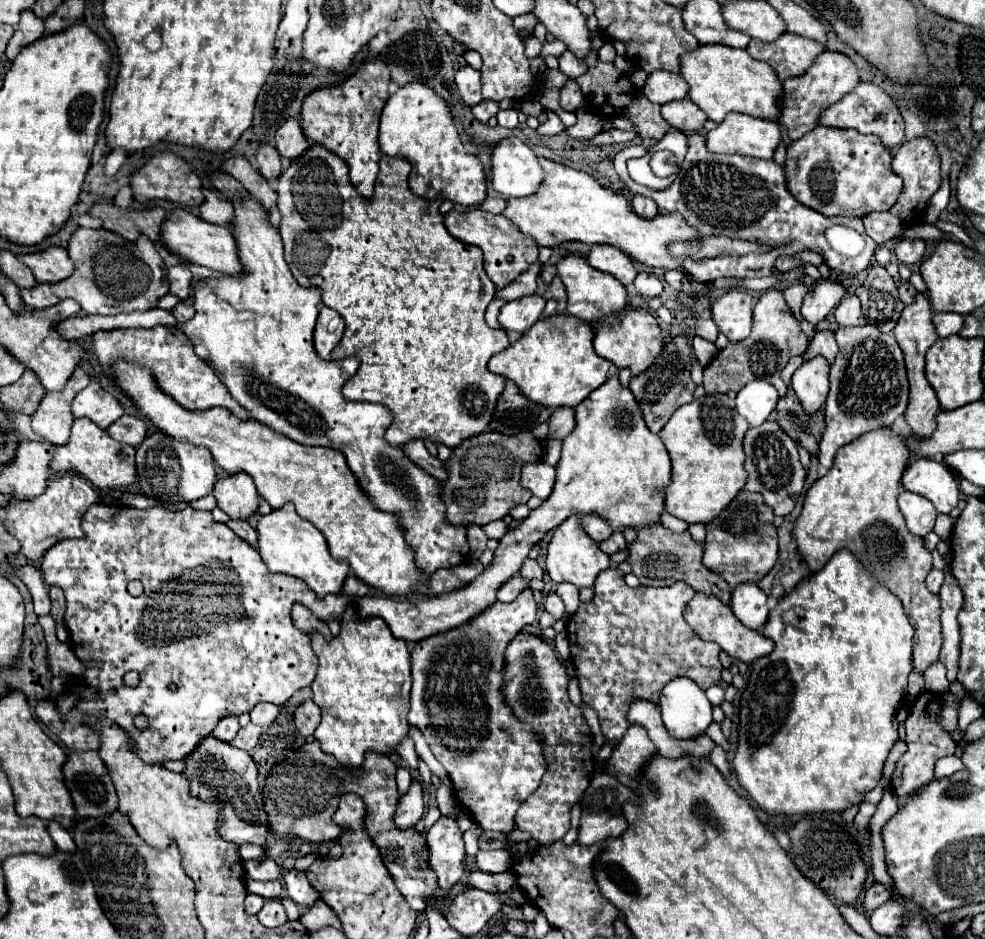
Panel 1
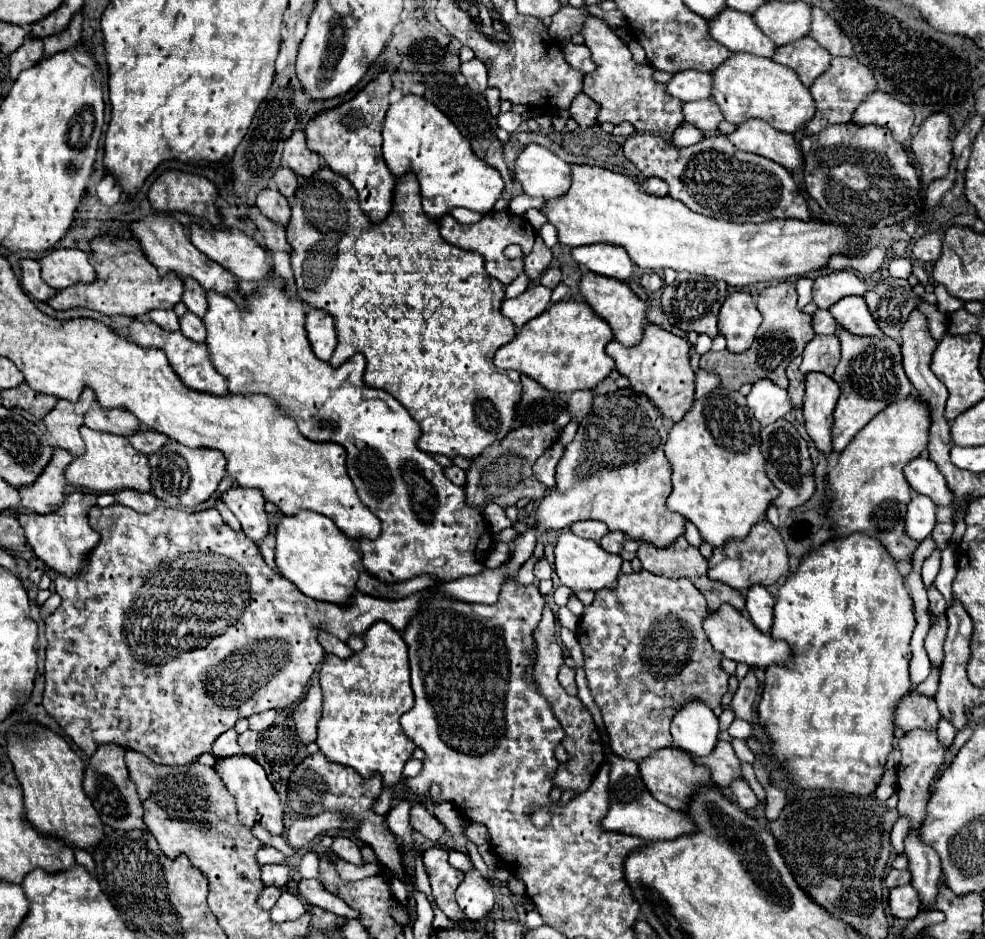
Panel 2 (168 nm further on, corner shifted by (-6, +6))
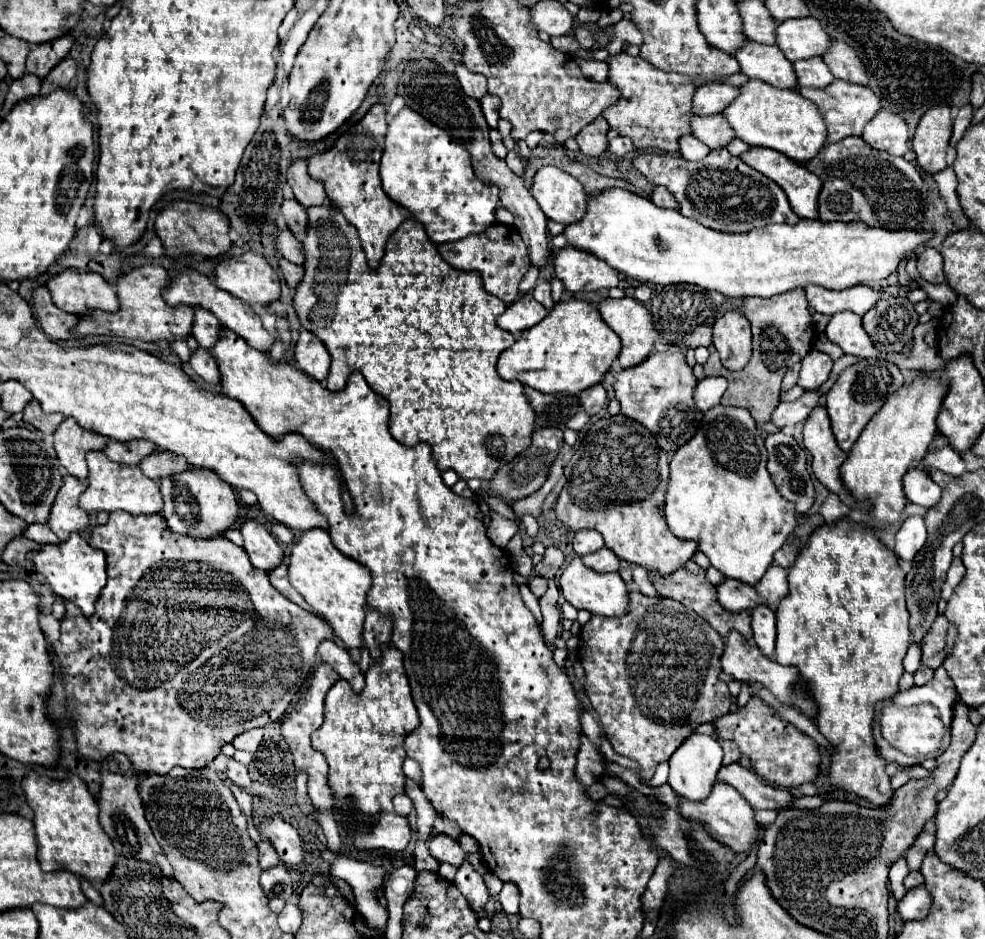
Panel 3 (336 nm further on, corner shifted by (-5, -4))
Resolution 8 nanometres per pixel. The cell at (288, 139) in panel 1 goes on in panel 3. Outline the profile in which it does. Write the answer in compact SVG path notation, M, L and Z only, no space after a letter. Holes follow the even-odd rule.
M298 158L292 162L292 166L288 168L288 184L292 186L294 198L302 204L302 206L318 206L324 204L326 200L326 192L320 180L314 180L308 170L306 170L306 162L304 158Z

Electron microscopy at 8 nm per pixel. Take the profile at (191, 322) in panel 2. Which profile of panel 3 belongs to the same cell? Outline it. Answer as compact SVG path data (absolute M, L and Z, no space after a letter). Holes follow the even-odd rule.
M198 346L196 350L192 350L190 354L190 362L188 362L190 370L200 376L204 382L220 382L220 372L218 372L218 366L216 366L216 360L214 356L210 354L208 348L202 348Z

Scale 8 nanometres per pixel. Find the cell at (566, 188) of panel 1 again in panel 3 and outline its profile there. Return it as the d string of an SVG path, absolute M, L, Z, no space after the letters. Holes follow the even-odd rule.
M608 188L602 194L588 196L584 218L568 224L564 236L568 246L606 260L608 266L616 268L624 276L638 282L652 282L662 286L686 282L686 284L704 286L706 290L718 290L728 298L748 298L748 296L766 298L794 288L806 288L808 284L816 284L828 290L844 290L856 284L878 282L882 278L888 278L888 274L898 268L902 258L910 258L912 252L916 252L916 248L932 236L932 232L926 230L890 232L880 228L868 228L862 222L826 224L820 220L802 220L794 226L772 224L744 234L728 234L700 226L694 220L682 216L678 210L658 208L648 198L642 198L628 190Z

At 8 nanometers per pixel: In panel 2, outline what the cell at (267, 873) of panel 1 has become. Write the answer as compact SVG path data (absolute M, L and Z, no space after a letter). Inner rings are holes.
M263 846L257 852L257 860L259 860L261 866L265 866L265 864L283 864L285 856L279 850L275 850L273 846Z

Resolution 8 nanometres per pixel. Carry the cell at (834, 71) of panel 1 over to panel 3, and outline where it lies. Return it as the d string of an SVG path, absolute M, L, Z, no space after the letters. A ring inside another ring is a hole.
M834 80L830 86L824 88L802 88L800 94L808 100L812 100L816 104L816 108L820 110L826 128L828 128L828 142L838 142L846 136L860 136L862 128L866 126L866 122L882 108L880 106L880 98L876 98L876 94L862 84L852 84L846 80Z

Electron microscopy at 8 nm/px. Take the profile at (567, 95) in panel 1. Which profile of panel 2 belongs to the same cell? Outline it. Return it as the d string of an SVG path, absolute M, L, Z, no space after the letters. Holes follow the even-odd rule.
M579 94L571 108L569 108L569 114L571 118L585 130L585 128L591 128L595 122L597 122L597 112L599 112L599 104L593 102L589 96L585 94Z

